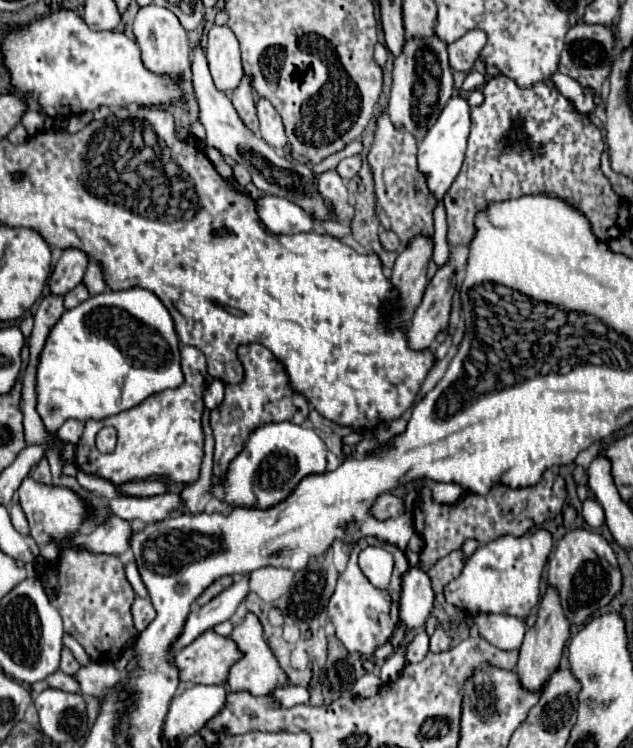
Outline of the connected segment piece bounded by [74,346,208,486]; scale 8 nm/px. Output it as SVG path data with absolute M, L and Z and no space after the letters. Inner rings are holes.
M186 346L182 350L182 372L186 380L180 388L150 396L142 404L106 420L88 420L74 452L76 468L86 474L110 480L112 484L166 476L176 484L194 484L200 476L200 464L204 456L204 432L200 418L204 410L202 382L208 378L206 358L202 356L202 352L198 352L198 348ZM104 426L112 426L118 432L116 450L110 454L98 452L94 444L98 430L102 430Z

